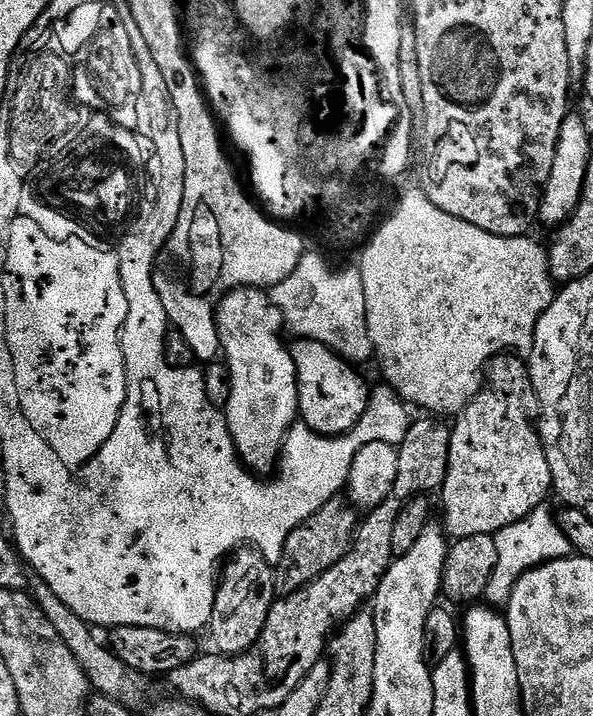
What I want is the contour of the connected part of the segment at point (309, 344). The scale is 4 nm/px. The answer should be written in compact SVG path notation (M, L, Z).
M297 339L290 351L296 367L299 419L319 436L342 436L360 421L368 408L369 389L355 372L353 365L317 340Z

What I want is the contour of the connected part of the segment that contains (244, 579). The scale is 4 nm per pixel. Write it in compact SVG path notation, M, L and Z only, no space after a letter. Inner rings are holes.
M241 546L227 557L218 576L212 616L206 629L207 635L212 635L212 644L216 647L213 649L219 655L237 656L250 650L258 640L258 634L266 624L266 614L270 614L272 601L277 599L273 571L273 565L267 558L251 546Z

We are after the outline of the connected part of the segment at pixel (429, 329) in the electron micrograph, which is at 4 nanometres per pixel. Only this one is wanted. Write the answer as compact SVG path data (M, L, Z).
M415 191L408 192L401 198L400 205L392 212L392 217L371 233L370 239L362 248L364 253L360 256L358 267L362 278L362 290L366 294L368 333L372 339L375 359L377 361L380 359L380 368L384 371L383 383L389 384L405 404L413 409L425 408L428 411L425 413L428 414L440 414L436 412L458 414L483 388L484 369L495 356L507 353L509 350L516 354L527 354L532 351L538 318L542 318L544 311L552 305L554 281L552 273L548 270L548 253L545 245L531 240L531 235L499 236L490 234L486 230L478 230L478 226L470 226L470 222L462 222L462 218L454 218L454 214L446 214L446 210L438 210L438 206L430 202L424 191Z

